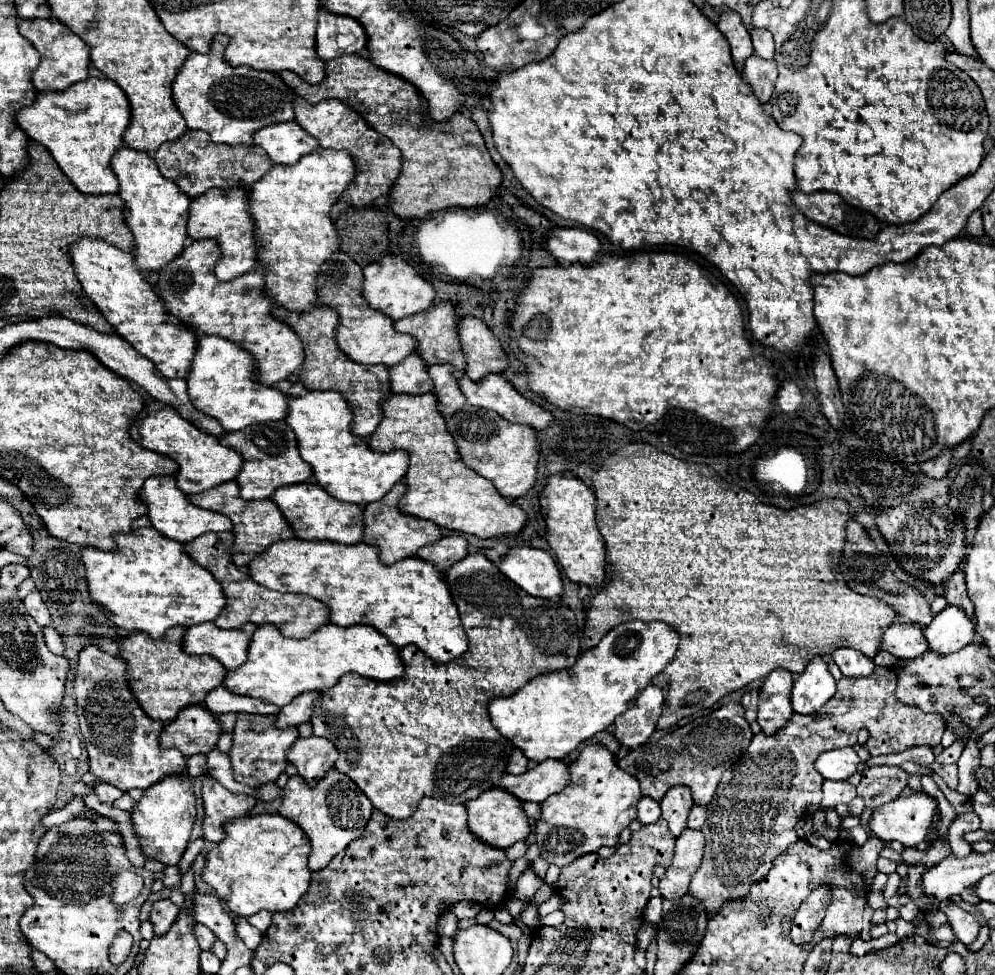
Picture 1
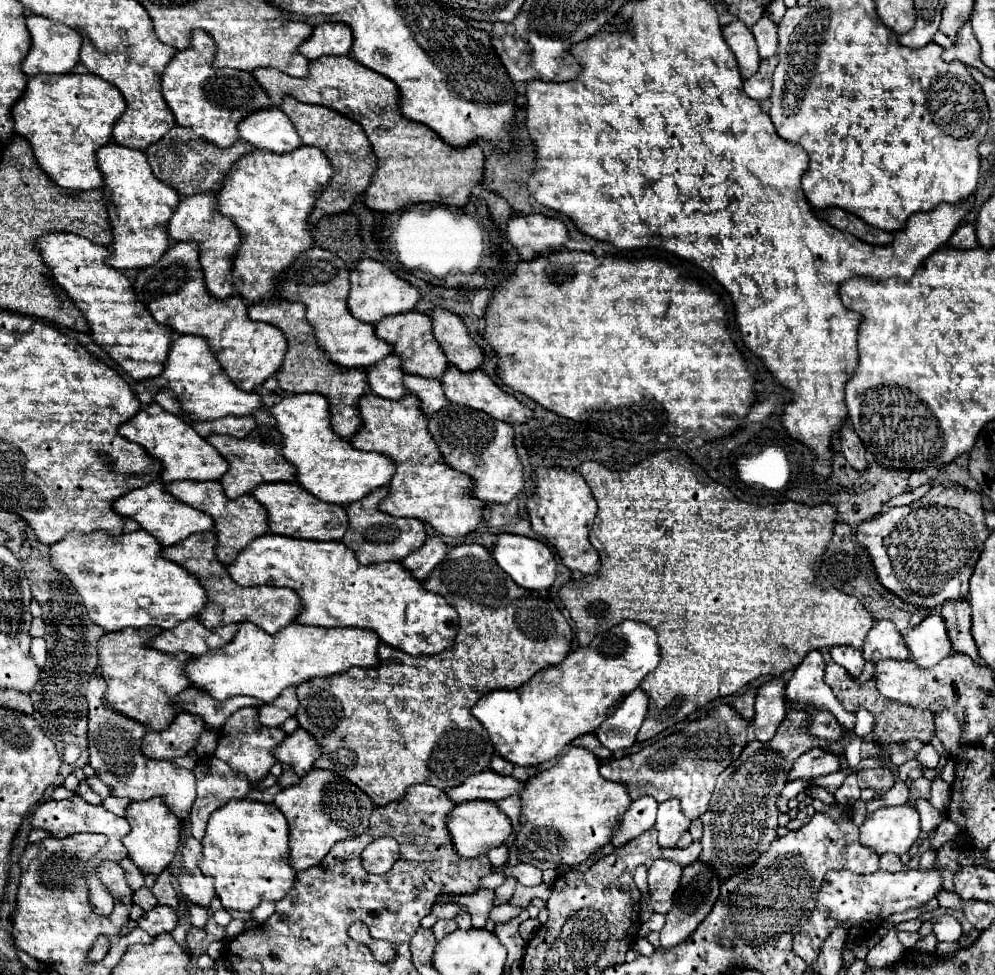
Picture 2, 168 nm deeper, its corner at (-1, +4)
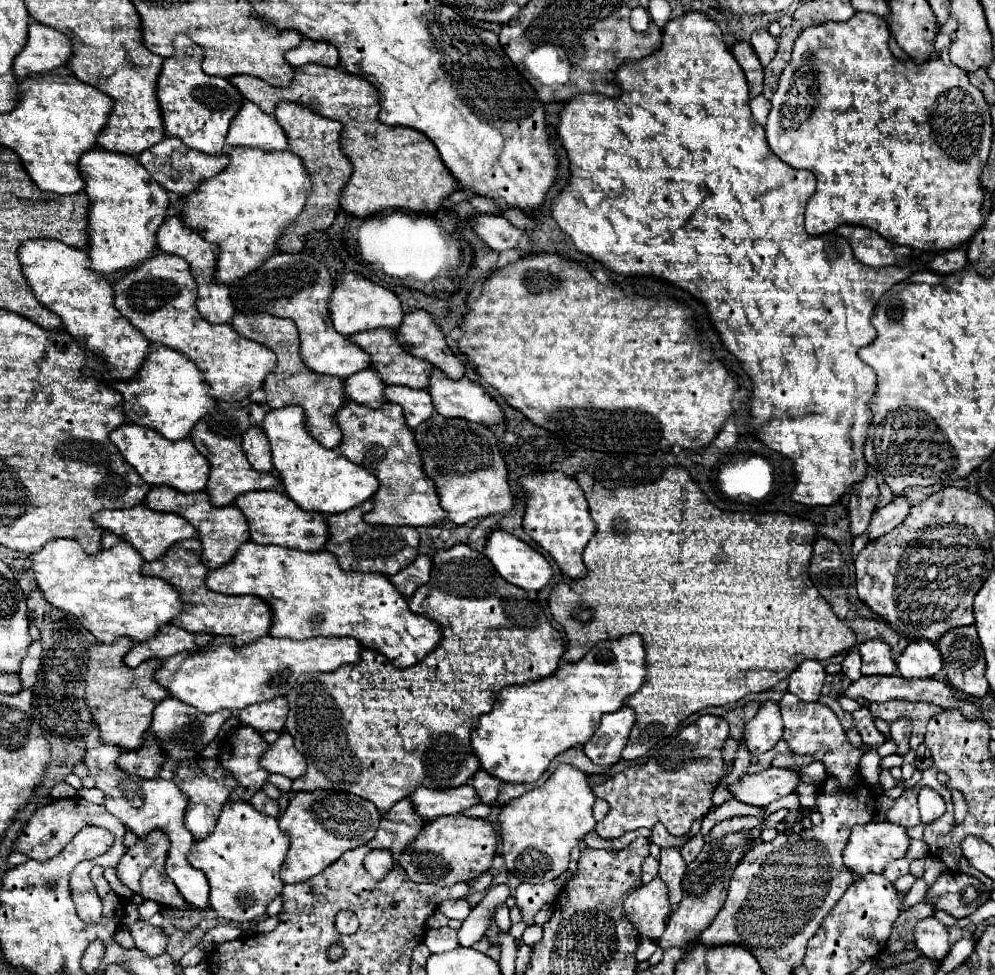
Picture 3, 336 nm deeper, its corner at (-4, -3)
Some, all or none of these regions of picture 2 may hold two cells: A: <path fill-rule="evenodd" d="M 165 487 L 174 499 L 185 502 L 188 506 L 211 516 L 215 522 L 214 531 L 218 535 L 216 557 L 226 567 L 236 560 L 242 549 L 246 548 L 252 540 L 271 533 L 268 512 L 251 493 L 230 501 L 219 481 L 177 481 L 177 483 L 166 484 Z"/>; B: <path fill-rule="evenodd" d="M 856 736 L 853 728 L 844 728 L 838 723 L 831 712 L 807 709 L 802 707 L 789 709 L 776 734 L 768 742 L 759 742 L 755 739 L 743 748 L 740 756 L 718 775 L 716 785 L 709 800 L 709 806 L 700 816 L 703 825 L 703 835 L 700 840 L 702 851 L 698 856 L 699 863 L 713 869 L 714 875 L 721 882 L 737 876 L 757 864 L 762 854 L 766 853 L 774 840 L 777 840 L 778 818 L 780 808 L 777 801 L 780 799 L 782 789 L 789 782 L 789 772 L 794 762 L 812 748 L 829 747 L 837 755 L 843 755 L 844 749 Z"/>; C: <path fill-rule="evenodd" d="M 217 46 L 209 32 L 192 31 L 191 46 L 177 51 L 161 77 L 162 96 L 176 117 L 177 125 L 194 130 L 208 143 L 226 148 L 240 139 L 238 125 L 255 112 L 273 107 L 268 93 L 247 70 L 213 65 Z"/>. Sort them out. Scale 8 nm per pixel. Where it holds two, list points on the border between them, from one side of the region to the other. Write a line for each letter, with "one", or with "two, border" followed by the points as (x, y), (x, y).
A: one
B: two, border (806, 710), (810, 722), (809, 731), (813, 735), (835, 740), (840, 736), (841, 727)
C: one

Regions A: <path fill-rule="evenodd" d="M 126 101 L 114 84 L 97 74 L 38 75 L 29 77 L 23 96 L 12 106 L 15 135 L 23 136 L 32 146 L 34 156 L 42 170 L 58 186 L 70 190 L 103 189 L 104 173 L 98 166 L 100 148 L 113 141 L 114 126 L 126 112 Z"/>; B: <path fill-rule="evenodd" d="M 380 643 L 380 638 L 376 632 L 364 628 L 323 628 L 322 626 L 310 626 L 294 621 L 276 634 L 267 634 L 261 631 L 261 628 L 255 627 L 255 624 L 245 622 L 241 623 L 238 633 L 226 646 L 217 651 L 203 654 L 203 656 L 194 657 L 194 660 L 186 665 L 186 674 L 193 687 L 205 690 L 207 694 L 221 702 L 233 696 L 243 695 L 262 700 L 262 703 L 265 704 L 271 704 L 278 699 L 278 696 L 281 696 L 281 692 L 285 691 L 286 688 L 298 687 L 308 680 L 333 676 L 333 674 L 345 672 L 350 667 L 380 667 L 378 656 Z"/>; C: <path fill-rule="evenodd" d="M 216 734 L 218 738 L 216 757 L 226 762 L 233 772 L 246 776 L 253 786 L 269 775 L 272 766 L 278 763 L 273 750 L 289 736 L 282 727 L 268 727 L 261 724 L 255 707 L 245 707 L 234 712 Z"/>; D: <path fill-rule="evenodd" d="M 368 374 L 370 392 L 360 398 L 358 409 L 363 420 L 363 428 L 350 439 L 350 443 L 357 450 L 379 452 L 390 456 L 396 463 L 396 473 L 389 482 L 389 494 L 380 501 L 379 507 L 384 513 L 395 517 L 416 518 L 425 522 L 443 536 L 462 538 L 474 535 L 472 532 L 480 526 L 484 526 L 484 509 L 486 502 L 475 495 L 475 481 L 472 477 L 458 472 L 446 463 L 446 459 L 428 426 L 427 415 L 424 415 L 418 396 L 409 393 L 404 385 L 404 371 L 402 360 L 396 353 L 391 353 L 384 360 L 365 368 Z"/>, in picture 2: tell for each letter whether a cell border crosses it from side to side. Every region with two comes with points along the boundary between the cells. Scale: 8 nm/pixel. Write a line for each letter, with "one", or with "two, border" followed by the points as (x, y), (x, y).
A: one
B: one
C: one
D: two, border (370, 392), (389, 399), (398, 399), (408, 394)

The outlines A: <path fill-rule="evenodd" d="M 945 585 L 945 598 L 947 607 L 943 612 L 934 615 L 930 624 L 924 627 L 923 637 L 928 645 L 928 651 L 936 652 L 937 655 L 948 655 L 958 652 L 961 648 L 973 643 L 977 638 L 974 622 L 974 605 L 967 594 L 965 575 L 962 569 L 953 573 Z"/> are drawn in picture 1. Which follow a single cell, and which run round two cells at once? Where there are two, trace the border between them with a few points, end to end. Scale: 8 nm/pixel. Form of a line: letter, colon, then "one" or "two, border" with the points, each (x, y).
A: two, border (948, 605), (956, 605), (968, 617), (973, 619)

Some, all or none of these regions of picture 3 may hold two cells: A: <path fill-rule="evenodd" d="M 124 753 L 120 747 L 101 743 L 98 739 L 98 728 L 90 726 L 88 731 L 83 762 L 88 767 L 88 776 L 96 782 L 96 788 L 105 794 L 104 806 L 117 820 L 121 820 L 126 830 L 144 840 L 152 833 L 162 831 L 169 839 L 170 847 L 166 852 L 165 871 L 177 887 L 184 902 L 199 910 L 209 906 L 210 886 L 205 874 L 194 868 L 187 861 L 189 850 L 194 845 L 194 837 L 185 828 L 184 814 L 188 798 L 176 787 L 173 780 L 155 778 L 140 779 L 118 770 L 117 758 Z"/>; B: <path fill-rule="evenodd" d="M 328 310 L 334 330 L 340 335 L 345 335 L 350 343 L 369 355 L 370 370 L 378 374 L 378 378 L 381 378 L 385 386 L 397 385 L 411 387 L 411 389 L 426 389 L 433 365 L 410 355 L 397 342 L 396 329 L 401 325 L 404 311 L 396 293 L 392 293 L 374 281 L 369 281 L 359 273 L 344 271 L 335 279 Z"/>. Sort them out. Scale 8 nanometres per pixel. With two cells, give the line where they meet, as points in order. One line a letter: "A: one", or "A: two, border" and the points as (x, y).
A: one
B: two, border (395, 330), (393, 328), (369, 329), (347, 337)

